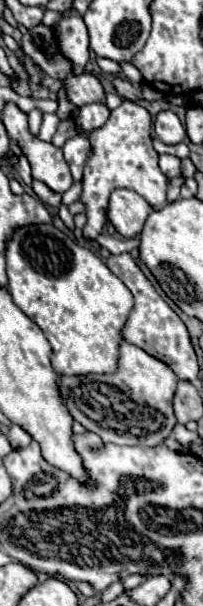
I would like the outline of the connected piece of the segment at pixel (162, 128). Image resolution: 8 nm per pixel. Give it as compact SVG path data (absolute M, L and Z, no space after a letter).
M171 110L159 112L153 128L155 128L155 136L165 144L179 144L185 140L185 134L187 134L185 126Z

